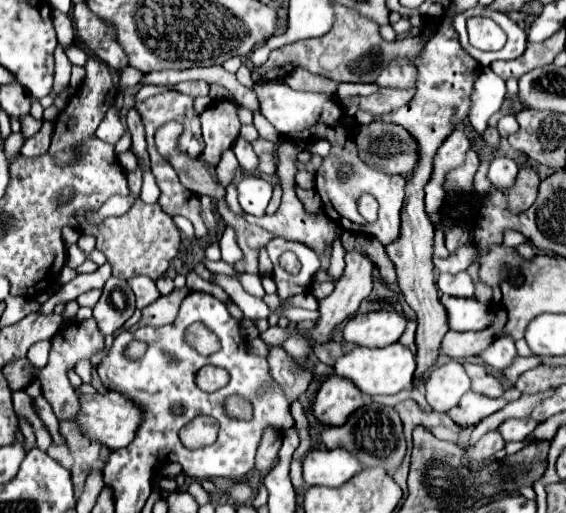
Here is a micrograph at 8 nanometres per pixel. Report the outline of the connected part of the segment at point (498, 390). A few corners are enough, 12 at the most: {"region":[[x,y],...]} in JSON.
{"region":[[464,361],[472,389],[498,399],[506,387],[484,365]]}

